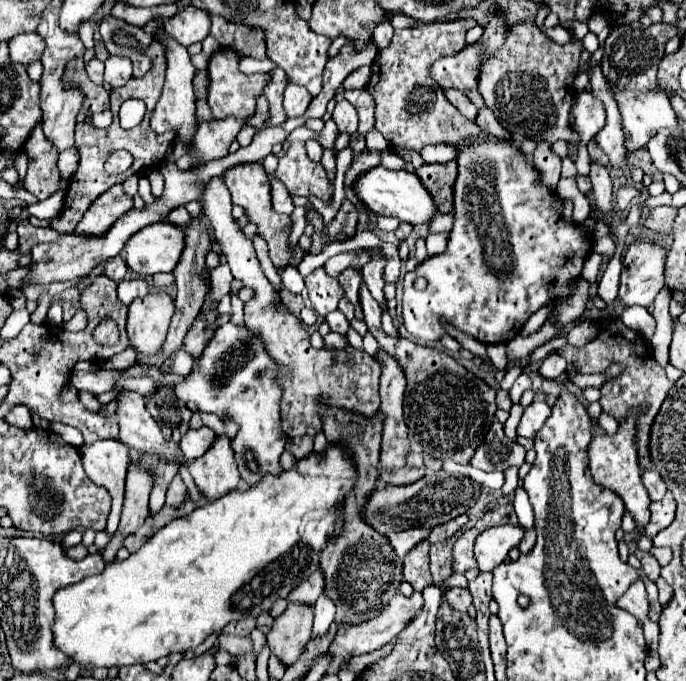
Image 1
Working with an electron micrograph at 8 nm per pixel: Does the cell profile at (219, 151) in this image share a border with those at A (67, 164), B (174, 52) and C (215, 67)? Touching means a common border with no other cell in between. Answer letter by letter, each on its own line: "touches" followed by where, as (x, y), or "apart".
A: apart
B: touches (193, 139)
C: touches (233, 117)

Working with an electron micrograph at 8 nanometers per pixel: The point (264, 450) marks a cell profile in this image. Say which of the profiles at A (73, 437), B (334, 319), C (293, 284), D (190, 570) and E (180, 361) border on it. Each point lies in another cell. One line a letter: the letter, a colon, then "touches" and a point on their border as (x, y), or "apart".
A: apart
B: apart
C: apart
D: touches (263, 477)
E: touches (190, 372)

